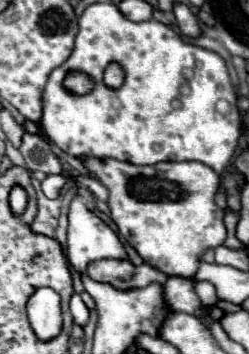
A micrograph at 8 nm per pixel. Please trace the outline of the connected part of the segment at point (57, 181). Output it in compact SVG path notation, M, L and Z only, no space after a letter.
M50 175L50 177L46 177L46 179L42 181L44 195L46 195L46 197L50 197L50 199L56 199L64 183L66 183L66 179L64 179L62 175Z

